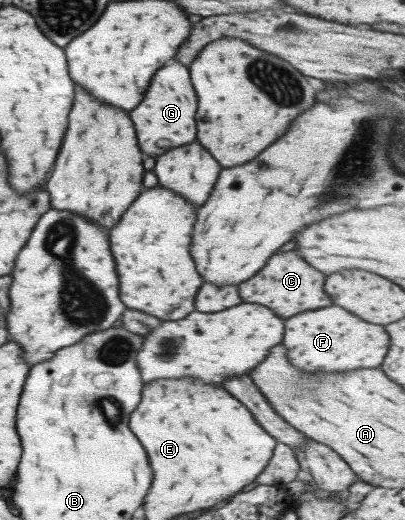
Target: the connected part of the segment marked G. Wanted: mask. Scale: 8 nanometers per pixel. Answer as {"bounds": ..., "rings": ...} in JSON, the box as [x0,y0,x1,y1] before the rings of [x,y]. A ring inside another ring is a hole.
{"bounds":[129,62,197,156],"rings":[[[177,62],[159,68],[157,76],[151,78],[147,92],[143,94],[143,102],[139,102],[139,106],[135,106],[135,110],[129,112],[141,152],[149,156],[159,156],[167,148],[195,140],[195,118],[193,118],[195,110],[197,110],[195,92],[191,88],[187,68]],[[157,140],[169,140],[169,142],[157,142]]]}

